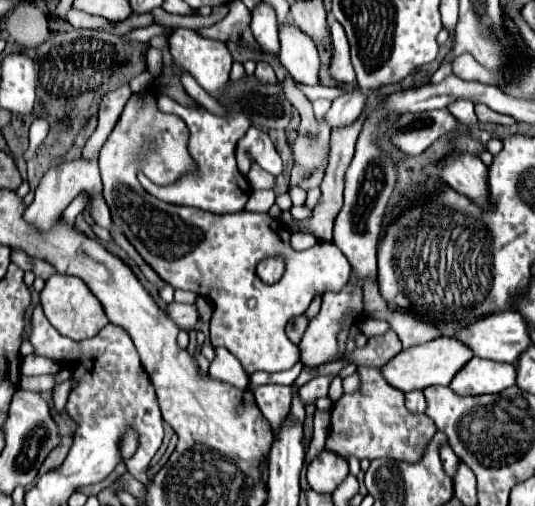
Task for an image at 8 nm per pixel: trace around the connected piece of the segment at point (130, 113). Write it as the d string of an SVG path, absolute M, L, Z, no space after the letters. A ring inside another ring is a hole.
M134 94L128 100L116 128L100 150L104 200L112 212L112 220L166 284L190 290L214 302L214 316L210 322L210 340L214 348L227 348L242 362L248 374L258 370L290 370L300 360L300 354L296 344L284 334L286 322L292 316L304 314L314 294L340 290L340 286L348 282L348 260L328 242L318 242L304 252L292 250L288 226L268 214L244 210L236 214L212 214L166 204L146 194L136 178L136 166L158 186L176 184L188 172L192 174L198 170L187 150L188 137L188 128L180 118L156 110L152 94ZM146 138L152 139L151 151L142 161L137 161L140 142ZM276 254L292 258L288 260L280 282L264 284L256 276L256 264L262 258Z

